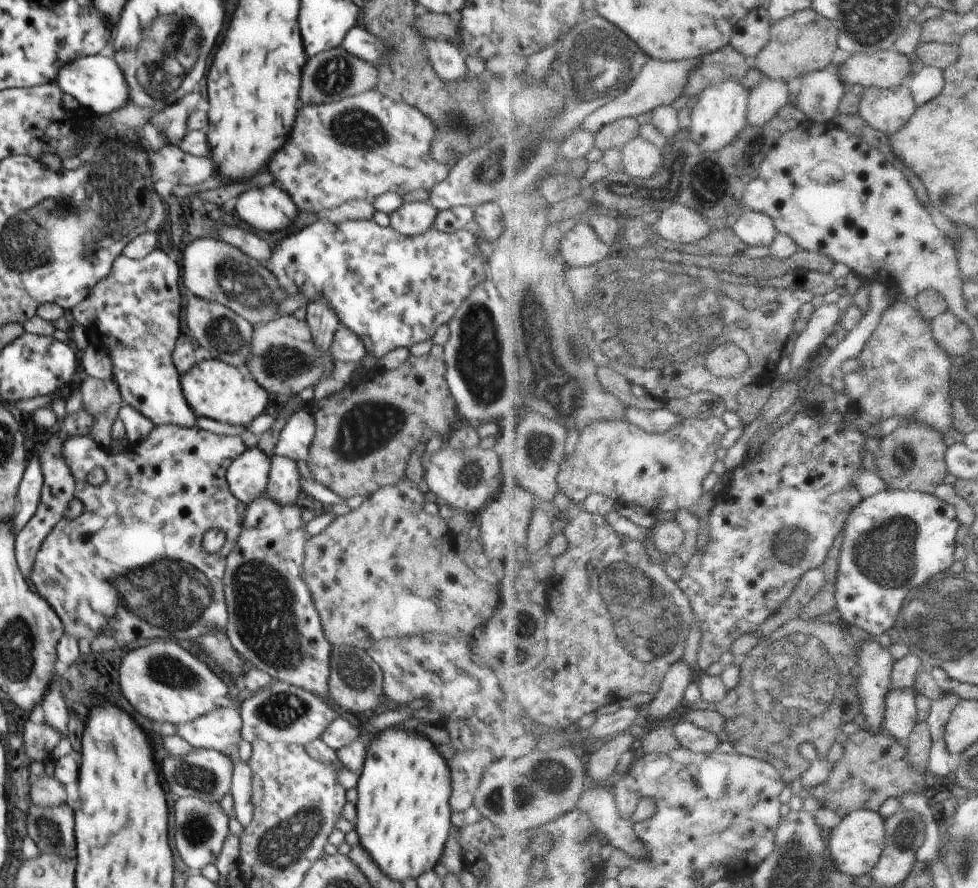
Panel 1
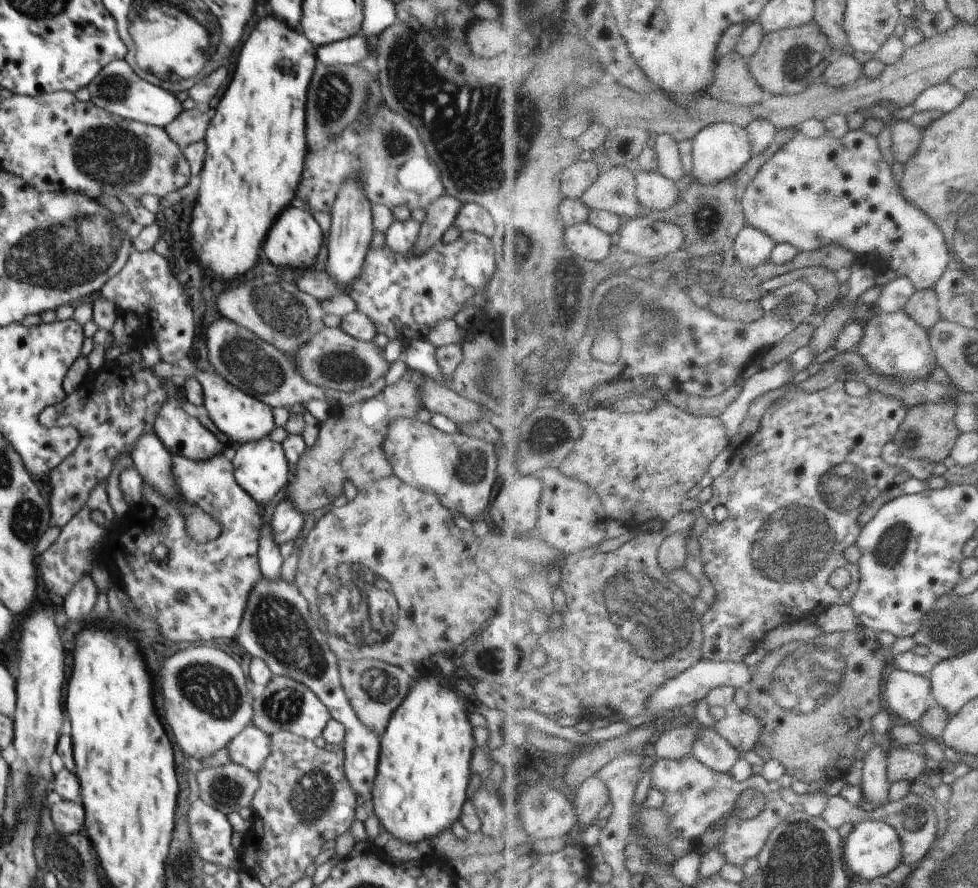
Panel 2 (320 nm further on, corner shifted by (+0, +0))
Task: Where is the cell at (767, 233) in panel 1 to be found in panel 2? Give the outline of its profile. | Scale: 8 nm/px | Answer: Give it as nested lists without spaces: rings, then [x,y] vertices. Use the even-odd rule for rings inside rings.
[[[746,224],[746,228],[738,236],[734,250],[737,258],[744,262],[744,266],[756,269],[772,261],[776,246],[779,245],[770,234]]]

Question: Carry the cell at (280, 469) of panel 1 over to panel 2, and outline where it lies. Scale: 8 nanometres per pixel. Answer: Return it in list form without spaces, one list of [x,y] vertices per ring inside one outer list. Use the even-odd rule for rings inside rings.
[[[286,497],[275,507],[271,526],[276,544],[281,545],[295,540],[304,526],[302,512],[296,510],[292,506],[292,502]]]

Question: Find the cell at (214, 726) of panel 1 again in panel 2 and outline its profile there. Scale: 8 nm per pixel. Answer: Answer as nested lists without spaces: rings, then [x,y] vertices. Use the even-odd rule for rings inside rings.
[[[252,724],[234,736],[226,750],[231,761],[257,774],[270,754],[270,736]]]

